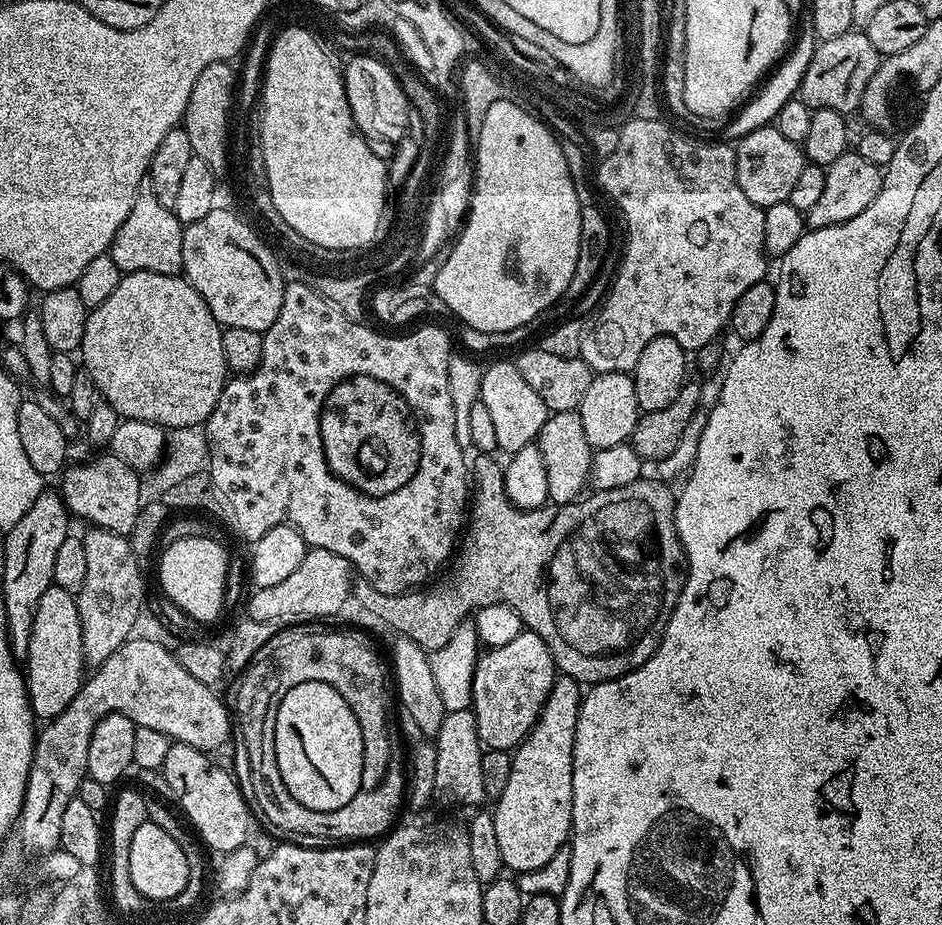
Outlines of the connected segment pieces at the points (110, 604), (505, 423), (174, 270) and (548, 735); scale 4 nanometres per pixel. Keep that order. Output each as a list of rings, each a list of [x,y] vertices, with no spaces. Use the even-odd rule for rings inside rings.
[[[95,526],[87,529],[82,539],[86,546],[86,582],[82,582],[82,590],[75,593],[78,606],[78,618],[82,622],[82,650],[84,662],[88,666],[99,666],[114,654],[130,639],[136,628],[136,619],[140,616],[140,608],[145,607],[146,591],[144,592],[144,576],[140,573],[141,561],[136,559],[129,537],[119,536],[105,528]]]
[[[511,359],[500,360],[489,368],[483,369],[484,377],[480,387],[480,400],[486,406],[490,419],[494,421],[494,430],[498,437],[497,449],[511,454],[522,450],[522,446],[533,443],[539,436],[542,426],[548,421],[549,410],[538,398],[538,393],[518,374]]]
[[[141,187],[134,198],[134,206],[130,206],[130,214],[126,214],[126,222],[118,226],[118,234],[114,234],[110,255],[118,265],[121,273],[157,272],[167,276],[178,276],[184,271],[182,262],[182,238],[185,225],[172,213],[172,209],[162,206],[158,198],[154,198],[151,188]]]
[[[557,675],[540,719],[511,757],[512,769],[504,780],[504,789],[496,800],[492,817],[504,868],[513,868],[513,873],[546,866],[547,860],[569,843],[572,835],[572,755],[581,699],[582,685],[574,678]]]

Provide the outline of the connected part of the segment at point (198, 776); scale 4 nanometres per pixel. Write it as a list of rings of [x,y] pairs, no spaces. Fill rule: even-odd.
[[[172,742],[166,750],[166,762],[162,771],[170,784],[174,800],[180,803],[181,810],[188,815],[187,823],[194,829],[195,835],[208,848],[210,846],[217,854],[223,854],[249,843],[250,811],[240,792],[237,777],[229,769],[228,773],[222,765],[215,764],[212,759],[209,753],[194,746]]]

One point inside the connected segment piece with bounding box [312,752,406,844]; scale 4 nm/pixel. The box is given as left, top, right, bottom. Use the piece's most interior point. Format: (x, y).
(368, 816)

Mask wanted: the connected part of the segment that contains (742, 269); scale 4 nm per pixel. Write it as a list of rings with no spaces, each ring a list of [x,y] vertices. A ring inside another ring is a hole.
[[[629,118],[622,127],[619,129],[618,135],[612,145],[612,153],[609,156],[603,157],[599,162],[600,164],[600,184],[604,187],[604,192],[613,200],[614,203],[620,207],[620,212],[624,215],[624,224],[628,227],[628,245],[624,248],[624,261],[620,264],[620,269],[616,272],[616,277],[612,280],[612,289],[608,292],[608,297],[604,300],[604,305],[600,308],[600,313],[596,316],[596,321],[590,324],[590,327],[585,331],[584,337],[582,338],[582,350],[580,351],[580,359],[586,361],[592,368],[593,373],[599,374],[601,372],[626,372],[633,373],[638,366],[638,358],[642,358],[642,350],[646,350],[646,346],[654,338],[659,336],[669,336],[674,338],[674,342],[678,342],[678,346],[682,346],[689,353],[696,354],[703,349],[707,349],[712,344],[711,340],[719,334],[720,331],[725,331],[726,325],[731,321],[732,311],[734,306],[738,302],[738,298],[742,298],[742,294],[746,294],[746,290],[750,290],[750,286],[761,283],[765,279],[764,276],[768,272],[768,263],[770,263],[769,257],[764,251],[764,209],[758,207],[754,202],[750,202],[750,198],[746,198],[746,194],[742,194],[742,186],[738,186],[738,178],[736,177],[736,149],[731,143],[721,142],[722,144],[703,144],[700,140],[687,140],[680,132],[675,132],[672,128],[667,128],[663,124],[663,119],[657,118],[655,120],[641,120],[637,118]]]

